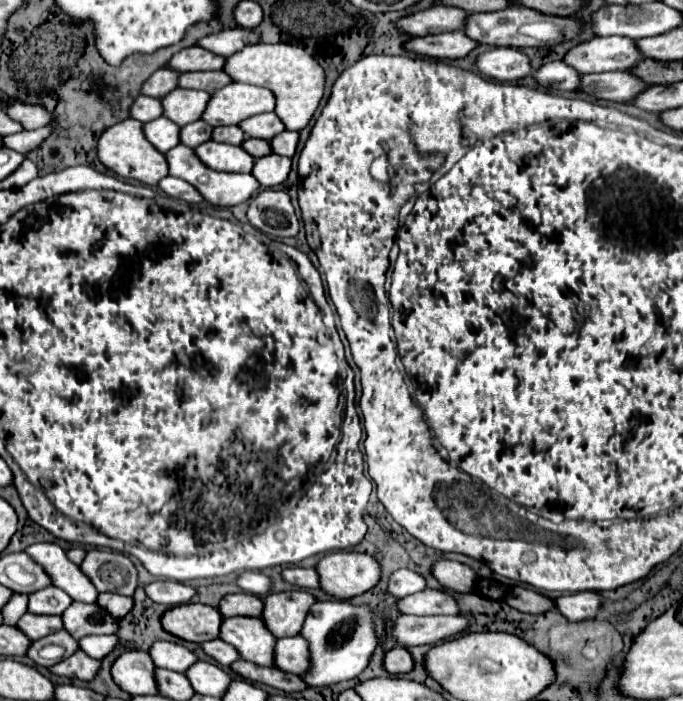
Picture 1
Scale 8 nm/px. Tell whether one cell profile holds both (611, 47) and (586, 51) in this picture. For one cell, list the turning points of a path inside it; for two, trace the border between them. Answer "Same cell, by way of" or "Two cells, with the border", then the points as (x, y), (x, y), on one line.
Same cell, by way of (598, 50)

